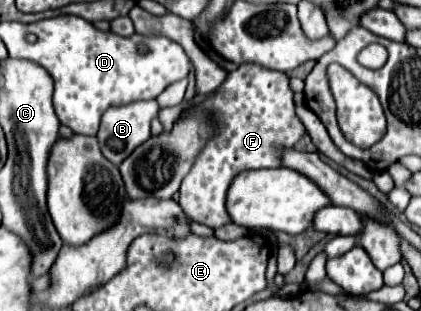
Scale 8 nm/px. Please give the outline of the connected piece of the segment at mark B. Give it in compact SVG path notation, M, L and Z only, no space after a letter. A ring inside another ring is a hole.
M135 101L123 107L107 109L101 117L101 127L97 133L101 153L113 165L121 165L135 147L151 137L149 123L157 117L157 113L157 101Z

